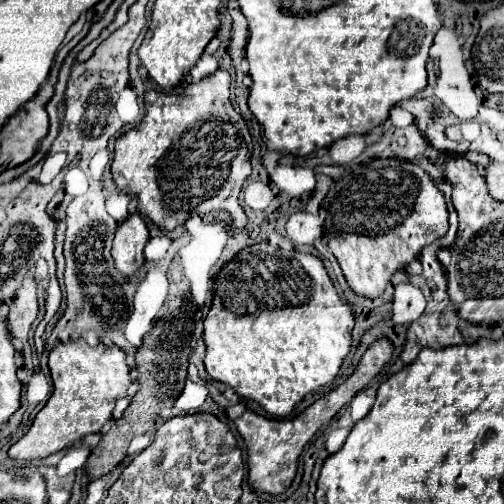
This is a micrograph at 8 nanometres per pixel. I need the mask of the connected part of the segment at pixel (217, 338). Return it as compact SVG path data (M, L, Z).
M258 242L254 246L244 248L242 252L238 252L230 262L226 262L222 266L222 270L214 276L214 298L212 298L212 308L208 312L208 316L204 318L204 344L206 344L206 356L204 356L204 366L206 372L212 380L222 382L226 386L230 386L238 396L248 398L258 402L268 414L272 416L286 416L294 410L294 406L310 392L316 392L320 386L332 382L340 370L342 360L346 358L346 354L350 352L350 342L352 342L352 328L354 328L354 312L350 306L346 306L336 288L330 282L328 272L324 270L322 262L312 256L312 254L304 254L304 252L296 252L296 250L282 250L282 248L274 248L268 242Z

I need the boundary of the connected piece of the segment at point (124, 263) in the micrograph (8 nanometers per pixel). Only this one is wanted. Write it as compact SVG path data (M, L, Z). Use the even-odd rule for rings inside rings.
M132 214L118 226L112 244L114 266L120 274L132 276L144 264L144 246L148 242L148 228L142 216Z

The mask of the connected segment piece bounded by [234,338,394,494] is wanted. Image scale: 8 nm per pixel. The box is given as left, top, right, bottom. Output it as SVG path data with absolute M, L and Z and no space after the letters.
M378 338L374 344L368 346L368 350L364 352L362 360L358 362L354 374L340 384L336 390L332 390L330 394L324 396L324 400L316 400L314 404L310 404L304 412L300 412L294 418L266 418L260 416L256 412L246 410L240 418L234 420L240 436L246 442L246 452L248 452L248 482L252 488L260 490L260 492L268 492L268 494L282 494L294 480L296 470L298 470L298 458L304 450L304 446L312 440L312 436L324 428L342 406L350 404L350 400L364 390L370 380L384 368L384 364L390 360L392 356L392 342L390 338Z

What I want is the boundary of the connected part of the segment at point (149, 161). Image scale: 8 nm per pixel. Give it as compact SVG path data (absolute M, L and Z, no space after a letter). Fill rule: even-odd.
M216 70L212 76L190 84L184 94L150 90L144 96L144 108L144 120L114 142L112 178L116 188L134 194L138 200L138 212L162 230L170 232L176 226L182 226L192 214L206 216L226 212L230 216L230 228L240 232L246 226L248 216L238 202L238 194L250 176L252 136L244 118L230 104L230 74L226 70Z

